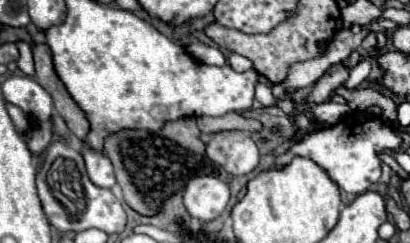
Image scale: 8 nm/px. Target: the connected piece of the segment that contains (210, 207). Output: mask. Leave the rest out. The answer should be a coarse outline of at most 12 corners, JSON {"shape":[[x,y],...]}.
{"shape":[[215,175],[189,179],[183,203],[207,223],[229,203],[229,185]]}

